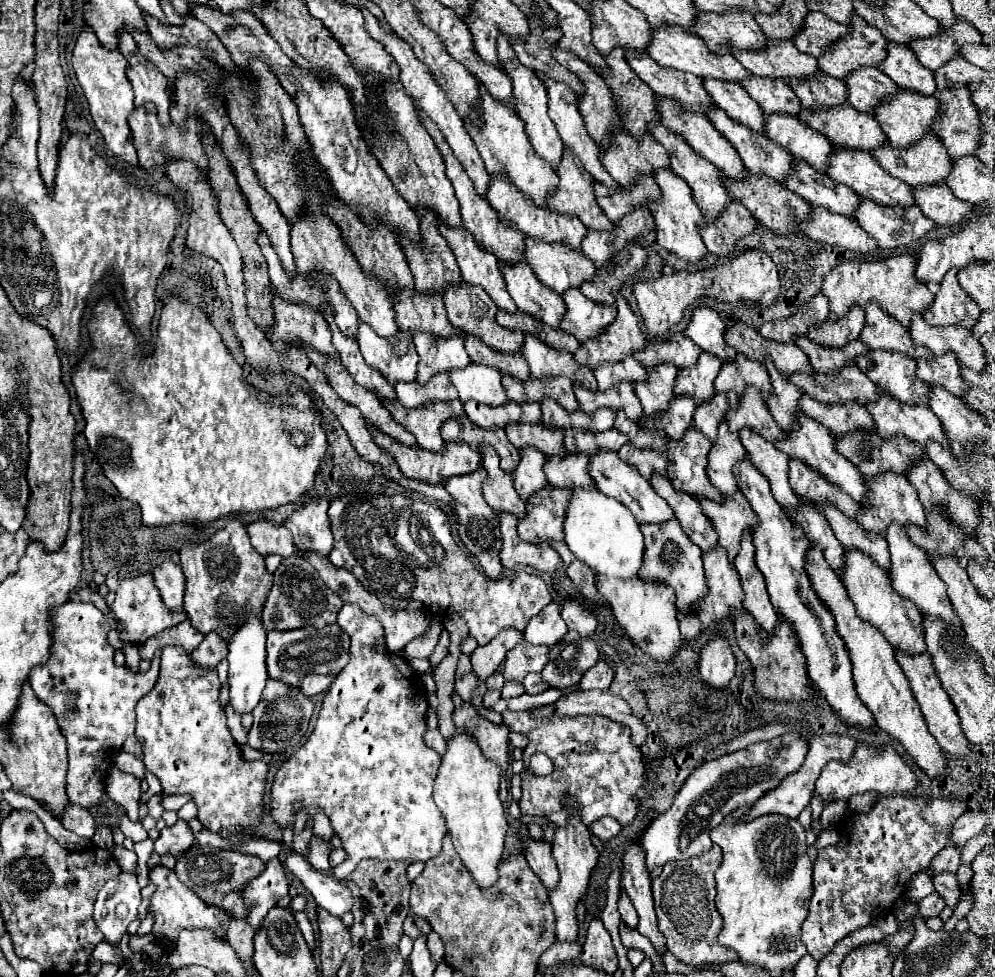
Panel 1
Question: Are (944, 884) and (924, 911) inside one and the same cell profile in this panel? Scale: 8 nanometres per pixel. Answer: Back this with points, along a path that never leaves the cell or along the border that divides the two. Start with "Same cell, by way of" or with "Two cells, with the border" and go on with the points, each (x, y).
Two cells, with the border (935, 892), (938, 895), (940, 895), (942, 899), (944, 899), (944, 901), (946, 902), (946, 906)

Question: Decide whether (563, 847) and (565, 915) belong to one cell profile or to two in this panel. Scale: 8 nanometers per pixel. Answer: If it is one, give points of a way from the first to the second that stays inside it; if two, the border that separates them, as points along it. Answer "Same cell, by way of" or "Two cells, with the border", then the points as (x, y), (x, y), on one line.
Same cell, by way of (569, 878)

